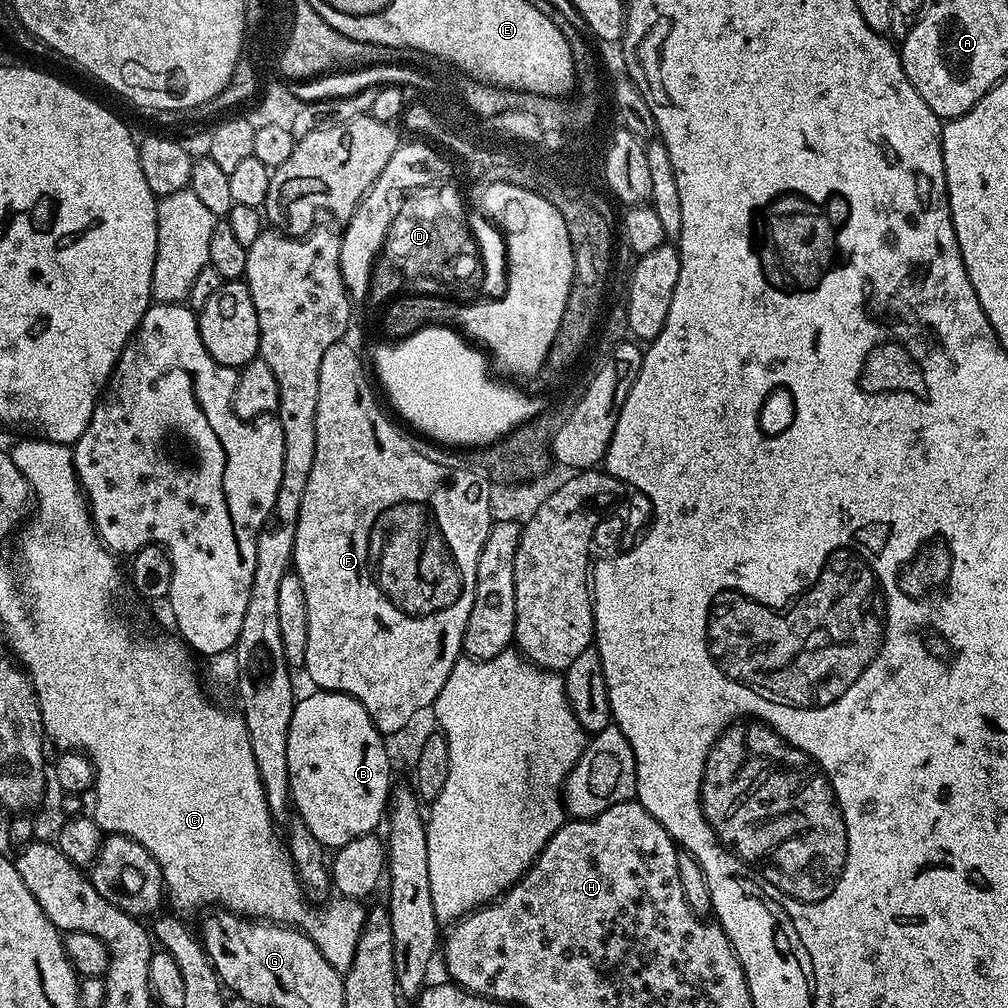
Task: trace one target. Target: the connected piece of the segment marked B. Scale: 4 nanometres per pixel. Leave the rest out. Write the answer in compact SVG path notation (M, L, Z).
M312 690L309 696L301 695L294 706L294 714L290 718L290 730L286 738L286 762L290 770L290 790L292 791L291 803L294 810L302 816L303 821L309 830L314 834L314 838L318 840L325 849L335 850L346 846L346 842L354 842L354 838L359 836L367 836L377 831L376 827L381 827L382 821L386 816L388 806L388 794L394 783L392 777L392 764L388 761L388 748L385 737L374 726L374 722L370 718L370 714L366 714L366 710L362 706L362 702L358 702L354 697L347 696L341 692L325 692L323 690Z

